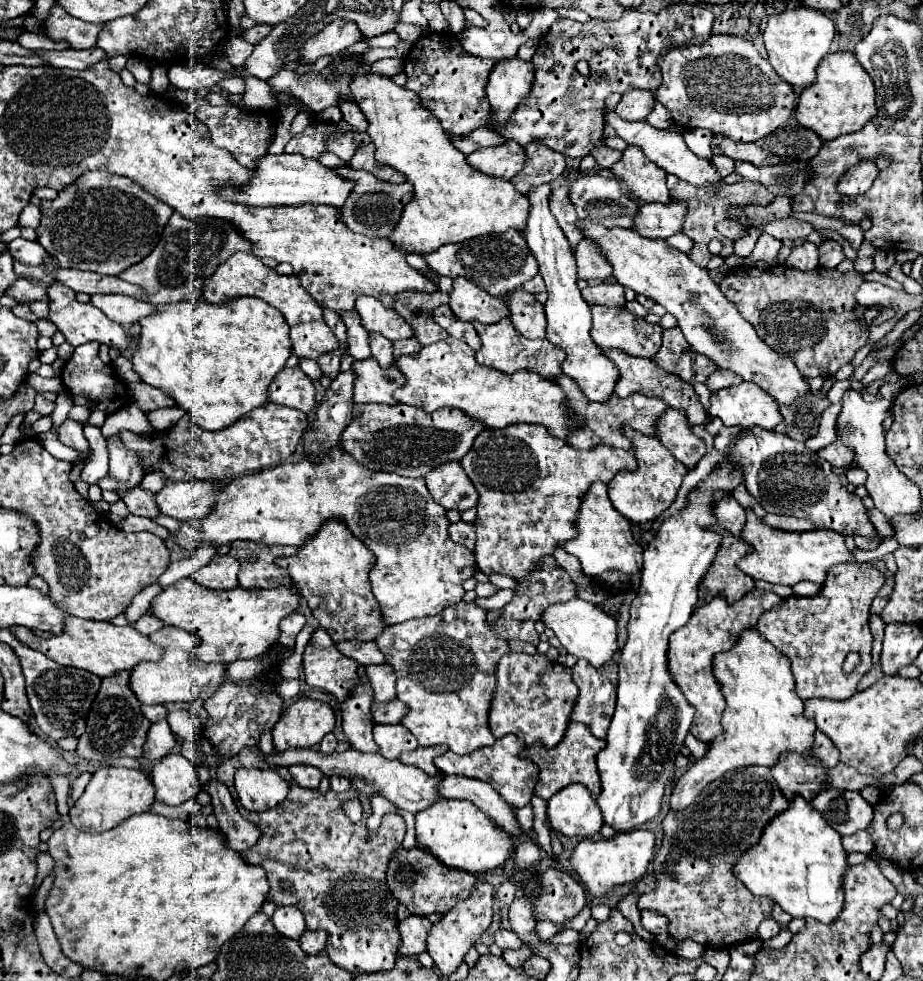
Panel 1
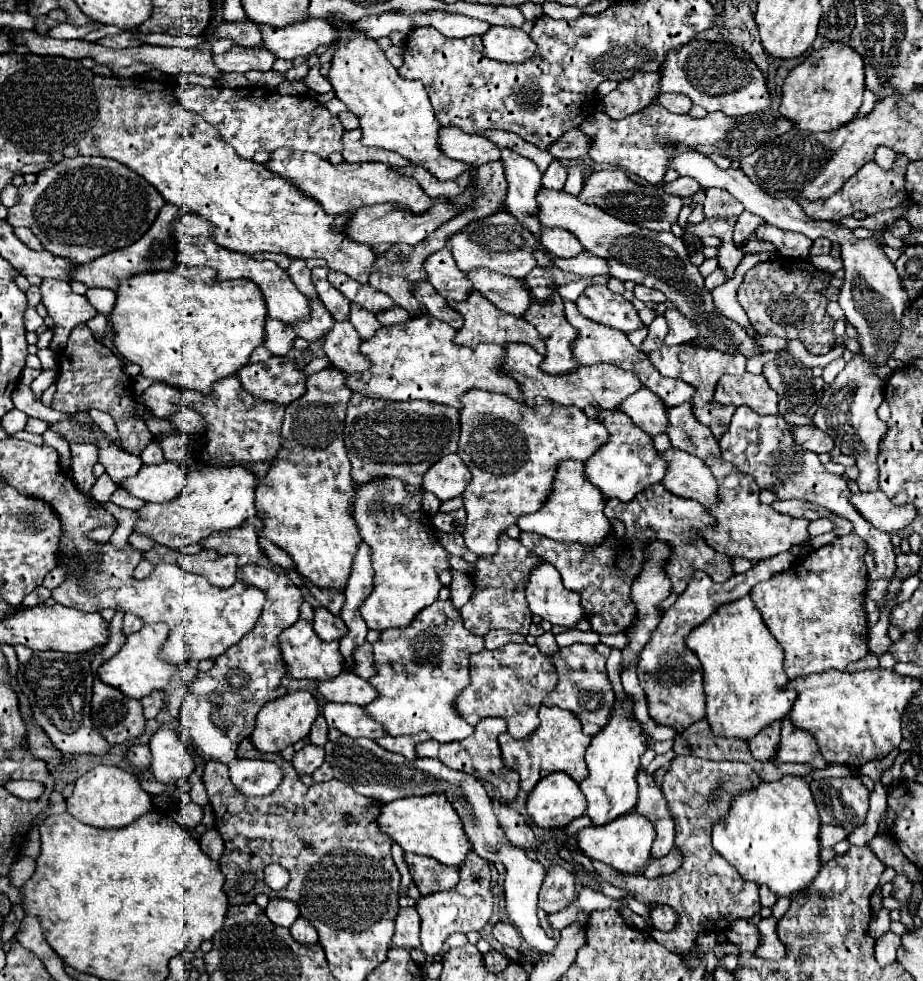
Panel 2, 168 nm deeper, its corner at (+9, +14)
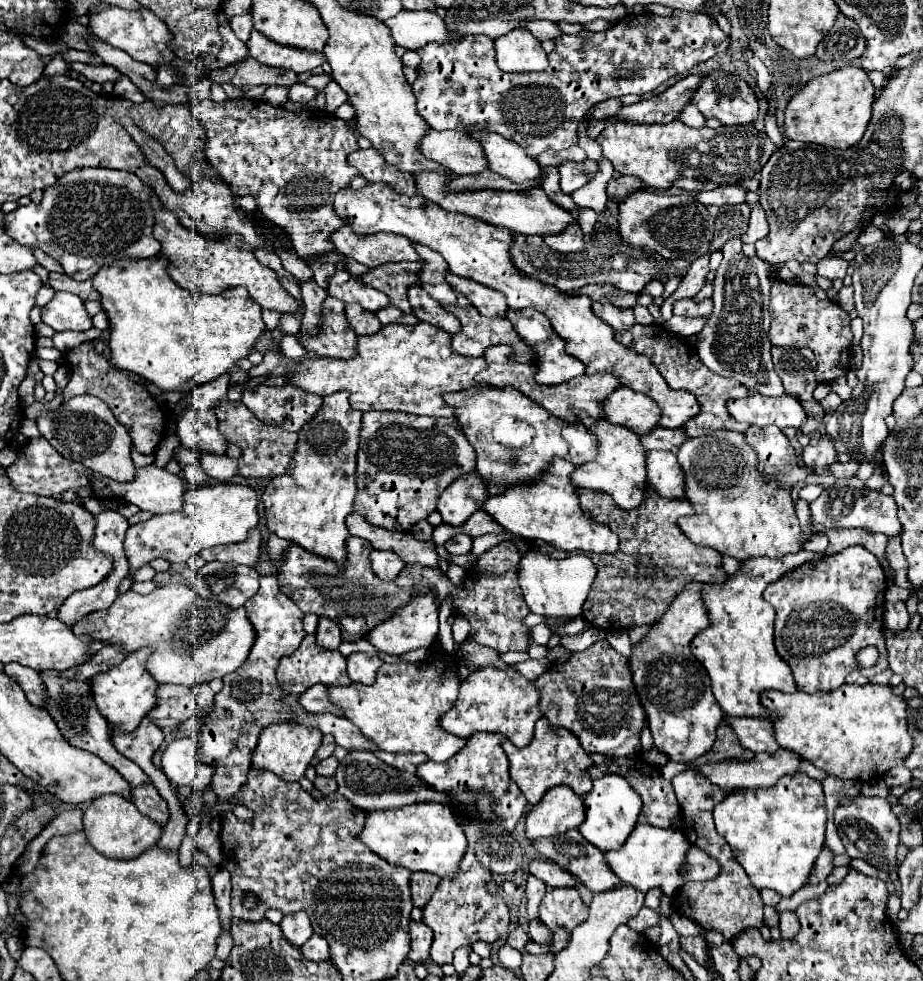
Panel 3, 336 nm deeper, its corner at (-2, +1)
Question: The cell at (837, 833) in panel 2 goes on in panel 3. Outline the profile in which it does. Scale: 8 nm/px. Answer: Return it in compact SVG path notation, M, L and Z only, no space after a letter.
M823 850L815 862L815 870L811 870L811 882L807 884L819 884L821 880L825 880L829 876L829 872L833 870L833 852L831 850Z

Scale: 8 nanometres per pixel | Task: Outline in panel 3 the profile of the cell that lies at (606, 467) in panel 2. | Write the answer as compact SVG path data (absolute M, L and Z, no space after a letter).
M571 410L579 422L597 436L599 442L599 450L595 460L585 462L581 466L577 466L571 472L571 484L581 486L581 488L589 488L589 490L599 490L599 492L607 492L617 506L625 508L625 510L633 510L639 504L643 504L645 500L645 484L647 484L647 472L645 472L645 450L639 442L639 436L623 426L617 424L609 424L605 420L595 420L589 414Z

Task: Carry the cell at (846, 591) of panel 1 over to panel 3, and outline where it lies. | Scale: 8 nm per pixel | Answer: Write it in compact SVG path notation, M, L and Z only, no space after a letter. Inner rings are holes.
M851 546L835 556L805 562L765 588L763 598L775 608L777 654L793 670L801 692L835 690L845 684L845 676L853 670L871 678L889 668L883 638L885 590L885 572L873 554L863 546ZM871 644L877 646L881 656L877 666L863 670L857 666L855 654Z

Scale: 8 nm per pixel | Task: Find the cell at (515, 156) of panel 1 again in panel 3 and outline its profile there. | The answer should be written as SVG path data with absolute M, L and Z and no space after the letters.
M427 130L419 142L419 150L429 160L449 168L455 174L479 174L487 168L479 142L459 130Z

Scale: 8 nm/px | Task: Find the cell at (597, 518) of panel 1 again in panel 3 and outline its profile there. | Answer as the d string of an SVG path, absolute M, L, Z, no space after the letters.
M555 458L551 466L539 476L539 482L519 482L519 486L505 488L503 494L485 498L481 510L487 512L497 524L511 530L513 534L527 538L527 540L545 540L565 552L581 550L581 552L617 552L619 540L617 536L607 528L593 522L581 508L579 498L575 492L575 486L569 480L569 474L573 472L573 464Z

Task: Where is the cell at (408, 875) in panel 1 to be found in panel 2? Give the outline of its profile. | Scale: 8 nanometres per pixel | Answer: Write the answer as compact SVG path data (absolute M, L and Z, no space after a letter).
M406 853L404 861L422 895L448 891L458 885L458 875L460 875L458 867L446 867L440 865L440 861L432 861L432 857L414 855L414 853Z

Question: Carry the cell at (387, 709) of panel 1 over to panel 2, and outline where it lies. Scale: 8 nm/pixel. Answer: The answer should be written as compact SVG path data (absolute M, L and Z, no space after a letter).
M342 671L338 677L330 681L320 681L318 691L324 695L326 701L334 703L354 703L354 705L370 705L376 697L378 691L372 687L366 679L356 677L354 673Z

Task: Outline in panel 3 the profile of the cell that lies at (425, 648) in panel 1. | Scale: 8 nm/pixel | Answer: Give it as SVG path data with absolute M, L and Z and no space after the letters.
M443 656L443 662L425 662L425 664L383 664L377 670L375 682L371 686L363 686L359 682L353 682L351 686L329 686L327 696L339 710L343 710L343 716L349 718L365 738L369 738L377 750L383 752L423 752L433 762L447 762L453 754L457 754L465 746L465 738L455 738L453 734L445 732L439 726L439 718L453 706L459 694L461 680L457 678L457 666L459 662L449 660Z

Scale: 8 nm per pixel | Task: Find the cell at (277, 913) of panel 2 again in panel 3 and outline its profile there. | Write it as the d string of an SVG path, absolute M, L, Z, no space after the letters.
M303 912L283 916L281 930L283 930L283 936L295 946L303 946L313 936L311 922L309 922L307 914L303 914Z

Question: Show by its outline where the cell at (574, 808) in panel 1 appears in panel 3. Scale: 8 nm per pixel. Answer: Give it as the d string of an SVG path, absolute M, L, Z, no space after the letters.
M555 786L547 790L539 804L531 808L525 820L525 836L529 840L563 834L571 828L579 828L585 818L581 796L569 786Z

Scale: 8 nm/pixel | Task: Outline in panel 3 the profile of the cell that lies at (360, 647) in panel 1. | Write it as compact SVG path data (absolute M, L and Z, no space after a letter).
M319 618L317 632L315 632L317 644L327 650L337 650L341 640L341 628L337 622L331 622L331 618Z

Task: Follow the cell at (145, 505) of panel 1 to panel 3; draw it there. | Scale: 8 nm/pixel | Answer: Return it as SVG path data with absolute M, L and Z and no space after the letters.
M95 396L69 398L53 412L39 414L37 428L61 456L81 462L101 476L117 482L131 482L135 478L135 466L131 462L131 436L127 428L115 420L103 400Z

